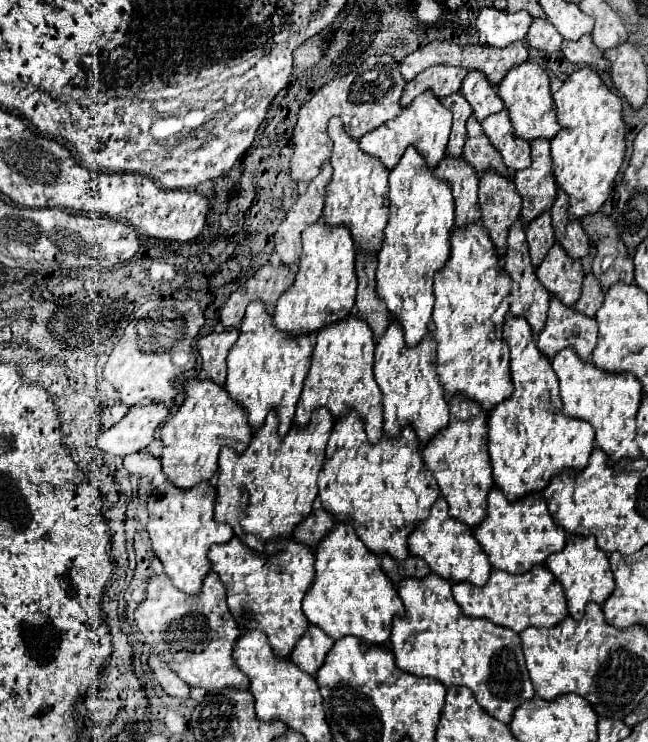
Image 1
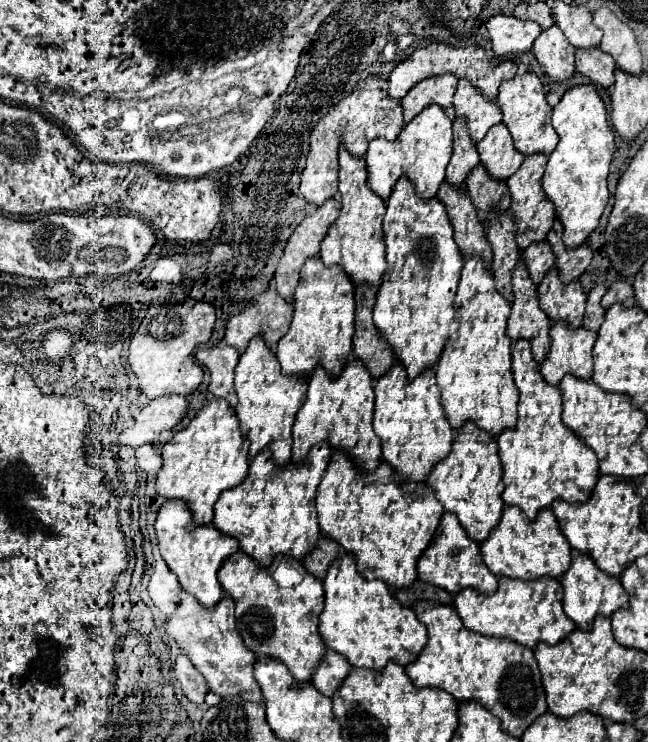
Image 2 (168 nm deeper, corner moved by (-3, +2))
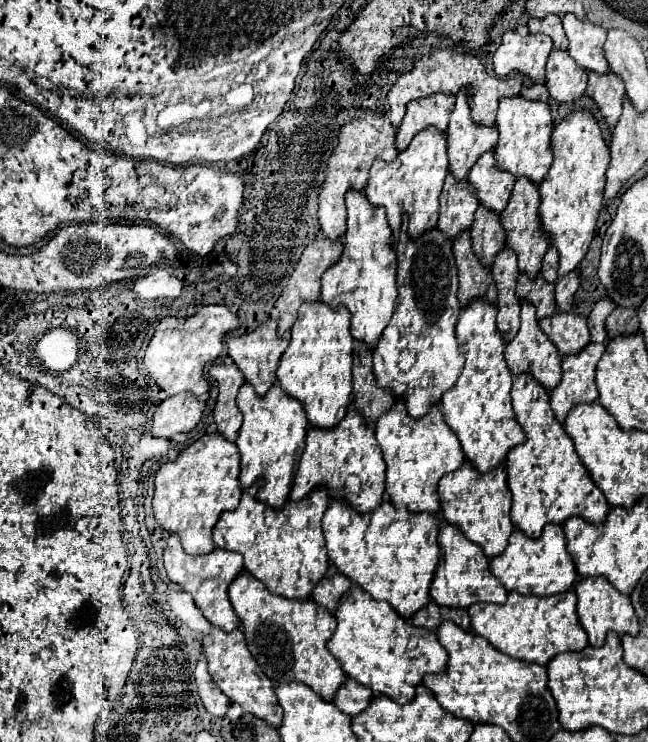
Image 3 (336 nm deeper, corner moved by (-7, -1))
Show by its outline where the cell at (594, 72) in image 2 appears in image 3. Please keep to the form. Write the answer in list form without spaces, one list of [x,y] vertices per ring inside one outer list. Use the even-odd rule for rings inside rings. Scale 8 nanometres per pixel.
[[[610,71],[610,75],[588,73],[586,95],[598,105],[606,125],[610,129],[614,129],[622,115],[622,103],[626,99],[624,83],[620,83],[620,79],[616,79],[616,75],[612,71]]]

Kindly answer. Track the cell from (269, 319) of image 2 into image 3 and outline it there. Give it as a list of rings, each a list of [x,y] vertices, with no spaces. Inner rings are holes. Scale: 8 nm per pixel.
[[[276,319],[274,323],[262,323],[248,335],[228,339],[228,355],[260,397],[276,383],[276,367],[286,347],[288,341],[276,333]]]

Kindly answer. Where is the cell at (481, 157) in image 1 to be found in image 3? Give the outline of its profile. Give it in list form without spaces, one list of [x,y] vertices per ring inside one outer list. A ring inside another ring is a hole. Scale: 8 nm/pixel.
[[[484,207],[476,209],[474,225],[470,227],[472,251],[484,267],[492,267],[494,257],[504,247],[504,229],[500,227],[500,217],[492,215],[492,211],[484,211]]]

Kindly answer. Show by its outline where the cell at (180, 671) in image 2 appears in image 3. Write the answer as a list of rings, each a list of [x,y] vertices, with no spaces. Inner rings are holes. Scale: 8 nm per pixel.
[[[202,655],[196,667],[196,687],[198,687],[198,695],[206,707],[206,711],[214,717],[226,717],[230,699],[220,691],[220,687],[212,681],[208,667],[206,667],[206,657]]]

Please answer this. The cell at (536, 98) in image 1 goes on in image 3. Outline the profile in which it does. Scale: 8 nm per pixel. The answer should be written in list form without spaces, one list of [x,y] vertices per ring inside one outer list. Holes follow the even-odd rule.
[[[510,97],[502,99],[498,113],[496,113],[496,129],[498,129],[498,143],[494,149],[496,167],[500,171],[512,173],[516,179],[526,177],[534,185],[540,185],[548,167],[552,163],[550,151],[550,135],[554,129],[550,107],[542,101],[528,101],[524,97]]]

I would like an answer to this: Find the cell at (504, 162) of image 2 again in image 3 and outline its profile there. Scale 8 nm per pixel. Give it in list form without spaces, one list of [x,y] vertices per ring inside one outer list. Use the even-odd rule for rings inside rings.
[[[492,151],[482,155],[468,173],[468,183],[474,187],[478,203],[494,213],[502,213],[506,209],[514,181],[516,179],[512,179],[512,175],[500,175],[500,171],[496,171]]]

